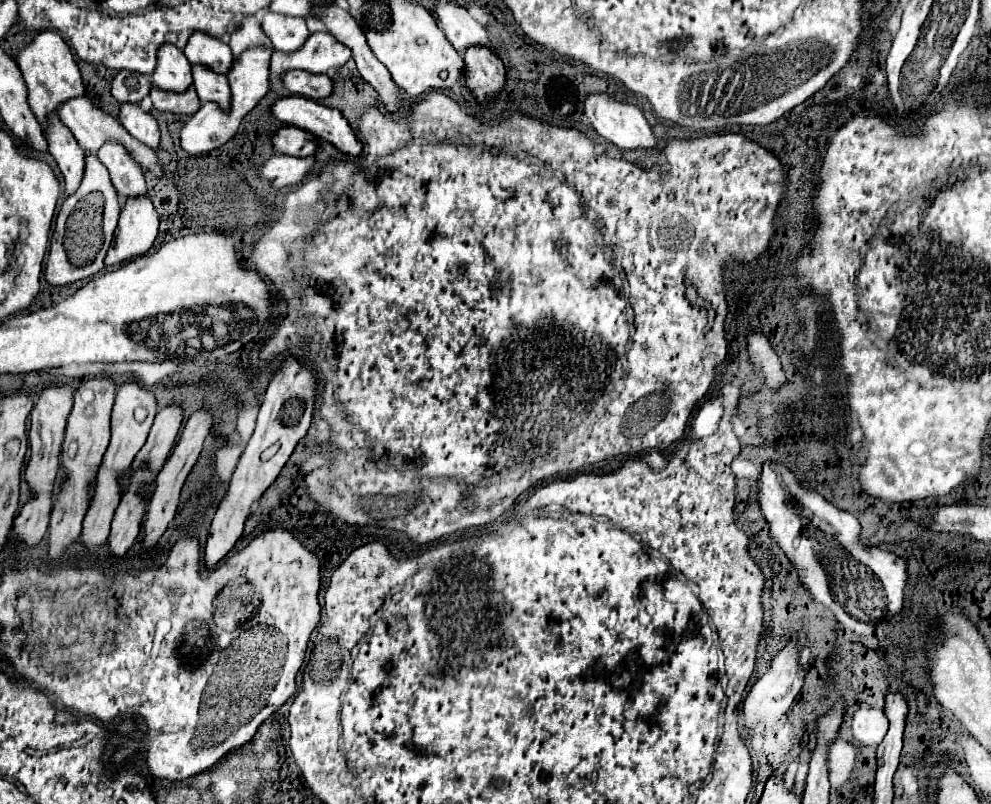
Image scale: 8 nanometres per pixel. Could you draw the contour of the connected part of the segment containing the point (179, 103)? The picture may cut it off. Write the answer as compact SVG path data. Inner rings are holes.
M190 86L190 90L186 90L184 94L174 94L174 92L164 92L164 90L152 88L150 98L152 98L156 110L166 110L166 112L174 112L174 114L194 114L200 108L200 100L196 96L194 86Z

